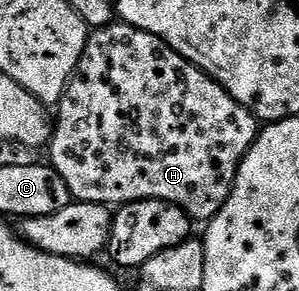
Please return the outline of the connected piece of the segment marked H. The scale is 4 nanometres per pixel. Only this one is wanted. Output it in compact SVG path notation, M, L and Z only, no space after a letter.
M112 22L108 28L96 28L88 35L83 56L79 59L79 65L75 67L70 82L67 83L67 89L59 99L57 111L59 111L59 117L56 115L53 120L49 163L57 170L57 174L61 174L65 186L69 186L72 201L81 204L122 206L142 200L160 200L176 204L195 222L199 222L199 220L210 222L219 213L221 206L225 206L237 170L261 131L260 120L245 106L241 106L241 102L237 102L231 97L212 76L206 76L200 68L193 66L185 58L181 58L181 54L177 54L177 50L173 50L173 46L169 46L164 40L157 38L157 34L137 30L122 22Z

